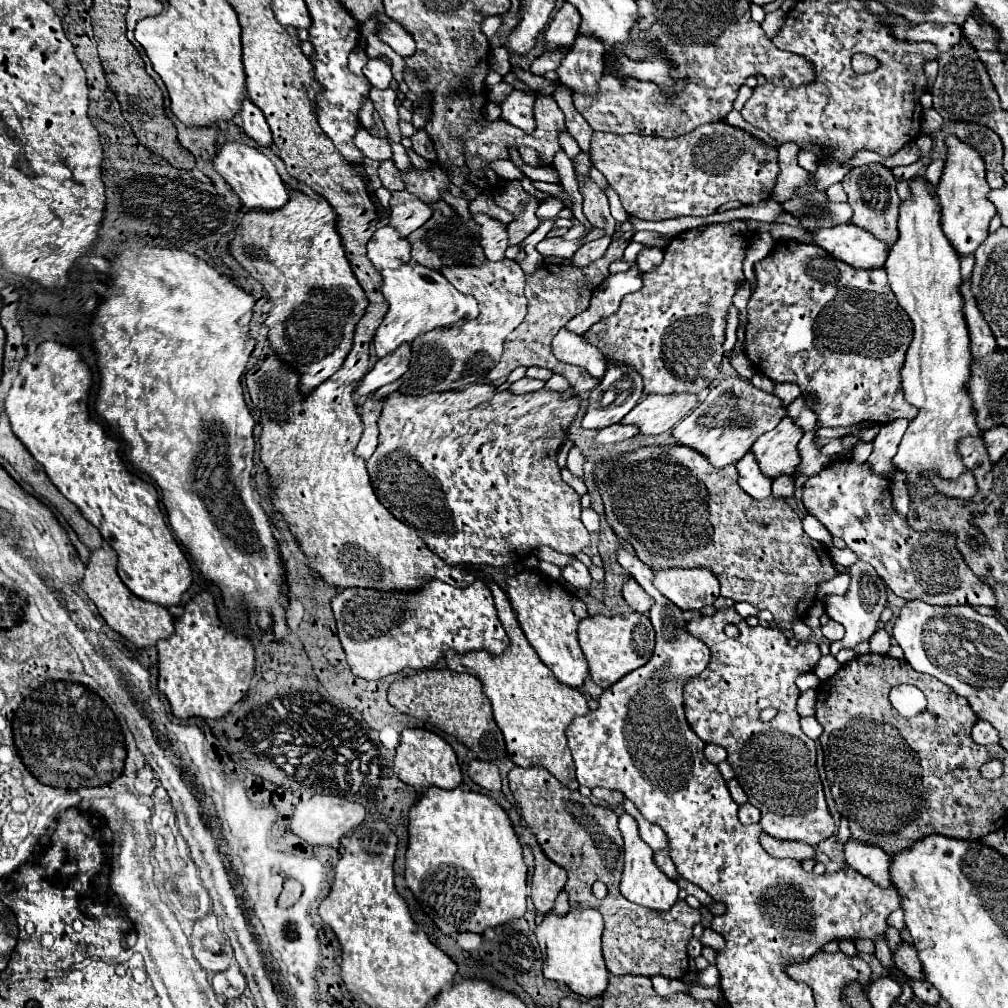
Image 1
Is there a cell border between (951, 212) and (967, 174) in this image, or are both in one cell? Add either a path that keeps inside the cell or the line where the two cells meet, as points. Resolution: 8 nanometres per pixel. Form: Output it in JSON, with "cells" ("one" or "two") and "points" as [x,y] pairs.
{"cells":"one","points":[[957,193]]}

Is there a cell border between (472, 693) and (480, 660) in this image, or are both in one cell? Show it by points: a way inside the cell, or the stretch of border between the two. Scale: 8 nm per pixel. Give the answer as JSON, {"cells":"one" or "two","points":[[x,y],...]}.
{"cells":"two","points":[[448,668],[457,672],[471,673],[482,682],[484,695],[492,704],[493,716],[496,725],[498,725],[502,732],[508,756]]}

